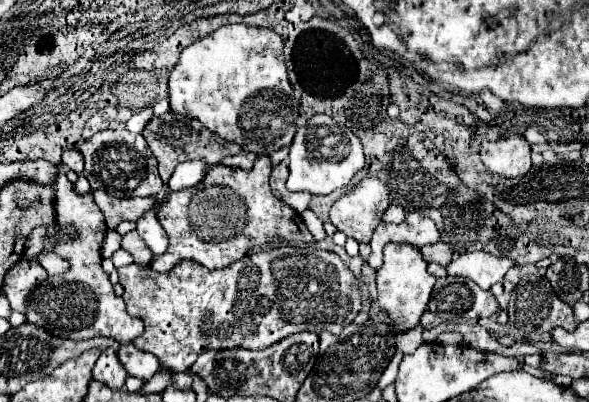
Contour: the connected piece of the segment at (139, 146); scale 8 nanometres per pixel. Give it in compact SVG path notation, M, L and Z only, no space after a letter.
M123 128L119 130L101 130L93 134L89 140L77 146L77 150L85 158L85 176L89 176L89 184L93 190L105 190L117 198L133 198L133 196L151 196L163 188L163 180L157 174L157 160L153 158L145 138L141 134L131 134Z

